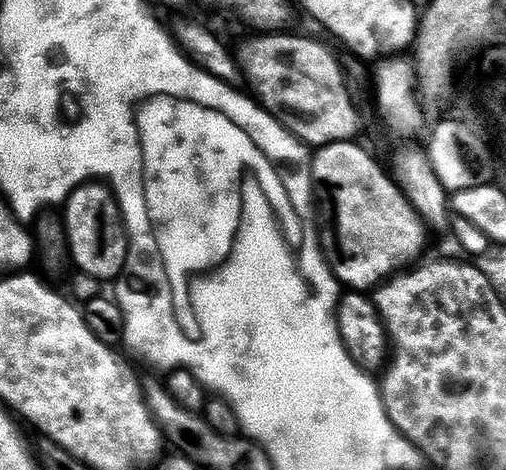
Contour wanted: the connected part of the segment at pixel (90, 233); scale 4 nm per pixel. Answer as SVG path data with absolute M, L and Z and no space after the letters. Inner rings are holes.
M85 182L69 192L62 211L66 248L70 260L77 264L76 268L101 282L115 281L125 271L128 263L128 234L111 187L104 182Z

